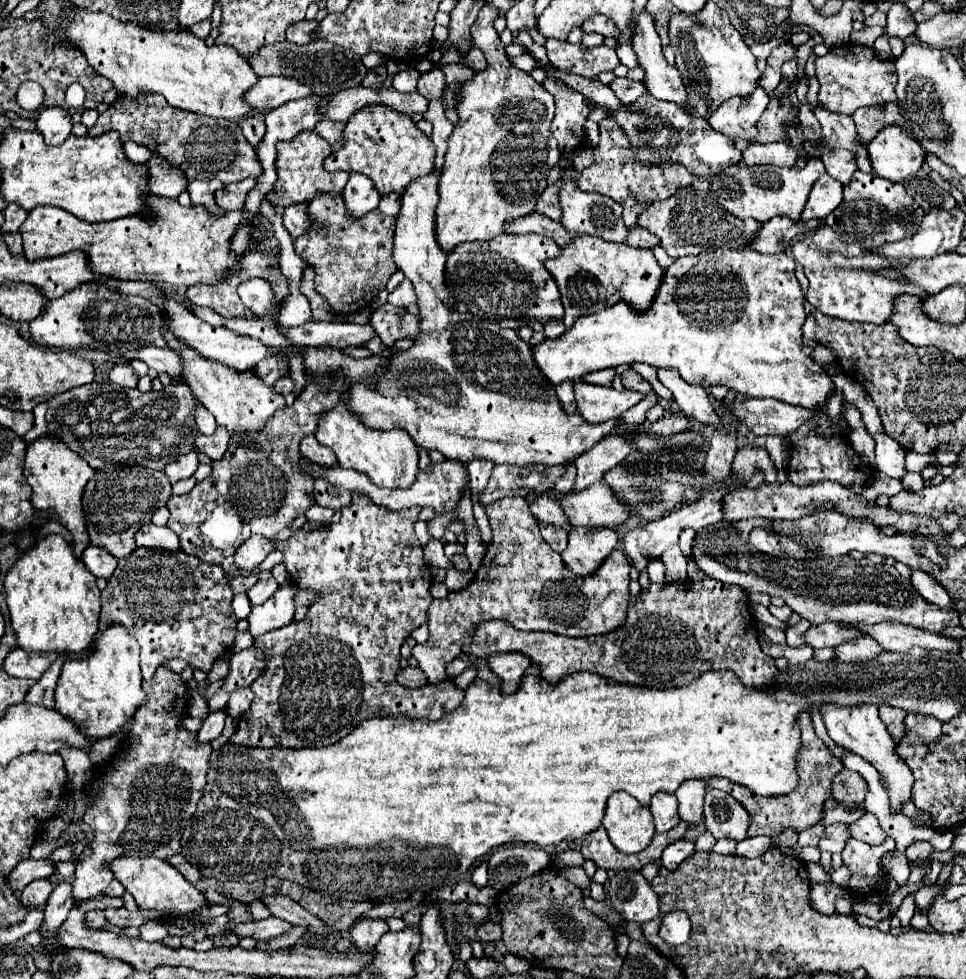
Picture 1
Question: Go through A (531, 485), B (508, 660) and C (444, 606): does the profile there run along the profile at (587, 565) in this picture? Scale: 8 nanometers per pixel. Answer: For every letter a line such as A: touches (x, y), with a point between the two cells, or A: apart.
A: apart
B: apart
C: touches (589, 574)

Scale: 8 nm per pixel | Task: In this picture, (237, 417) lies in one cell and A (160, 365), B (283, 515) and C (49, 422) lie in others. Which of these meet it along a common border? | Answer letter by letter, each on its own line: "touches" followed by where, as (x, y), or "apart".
A: touches (180, 360)
B: touches (271, 416)
C: touches (190, 390)

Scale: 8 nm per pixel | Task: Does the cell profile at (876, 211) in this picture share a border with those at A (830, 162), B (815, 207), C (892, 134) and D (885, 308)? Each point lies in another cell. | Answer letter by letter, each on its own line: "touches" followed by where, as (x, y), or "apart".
A: touches (851, 177)
B: touches (838, 205)
C: touches (887, 178)
D: touches (844, 241)

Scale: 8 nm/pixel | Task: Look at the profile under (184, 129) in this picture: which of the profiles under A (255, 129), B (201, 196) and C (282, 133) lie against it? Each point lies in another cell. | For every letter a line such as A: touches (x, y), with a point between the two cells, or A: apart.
A: touches (244, 137)
B: touches (208, 179)
C: touches (260, 163)

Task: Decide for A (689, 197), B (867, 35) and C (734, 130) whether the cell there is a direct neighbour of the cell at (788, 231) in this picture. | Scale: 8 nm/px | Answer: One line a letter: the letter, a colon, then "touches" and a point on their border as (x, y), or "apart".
A: touches (755, 236)
B: apart
C: apart

